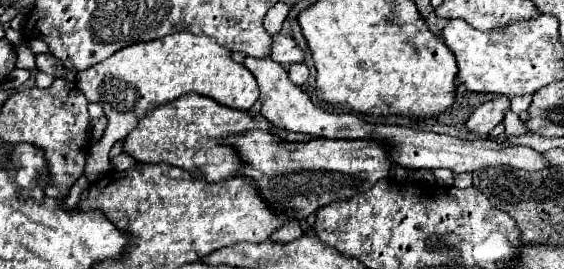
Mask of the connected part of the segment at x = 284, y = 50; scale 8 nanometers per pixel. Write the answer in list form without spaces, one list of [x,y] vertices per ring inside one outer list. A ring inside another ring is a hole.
[[[280,33],[272,37],[272,53],[270,53],[270,57],[280,65],[290,65],[290,63],[296,63],[296,61],[304,61],[304,53],[294,43],[294,39],[286,37],[286,35],[280,35]]]

